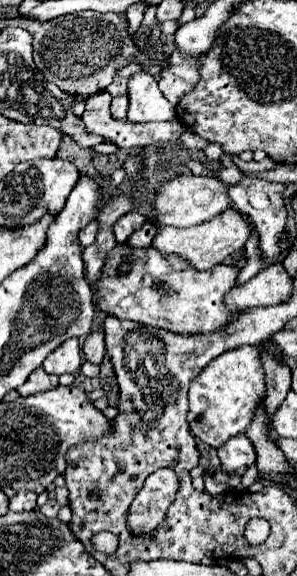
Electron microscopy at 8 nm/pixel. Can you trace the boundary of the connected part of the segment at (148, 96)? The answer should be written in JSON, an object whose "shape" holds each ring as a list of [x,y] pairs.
{"shape":[[[144,68],[130,76],[128,96],[130,96],[128,118],[132,122],[174,120],[174,116],[176,116],[174,106],[170,102],[166,102],[162,92],[158,90],[156,78]]]}

